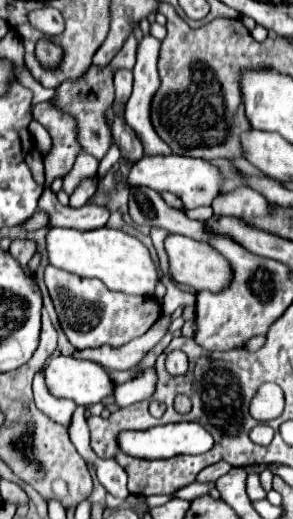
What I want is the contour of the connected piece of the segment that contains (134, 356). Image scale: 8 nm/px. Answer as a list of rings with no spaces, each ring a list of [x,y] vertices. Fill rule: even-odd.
[[[164,315],[142,337],[138,337],[136,341],[126,343],[124,347],[118,347],[118,349],[98,347],[98,349],[76,351],[74,357],[76,359],[94,361],[94,363],[102,365],[108,371],[112,371],[112,369],[132,369],[132,367],[136,367],[140,363],[140,359],[144,357],[144,353],[150,351],[168,333],[168,327],[170,327],[170,317]]]

